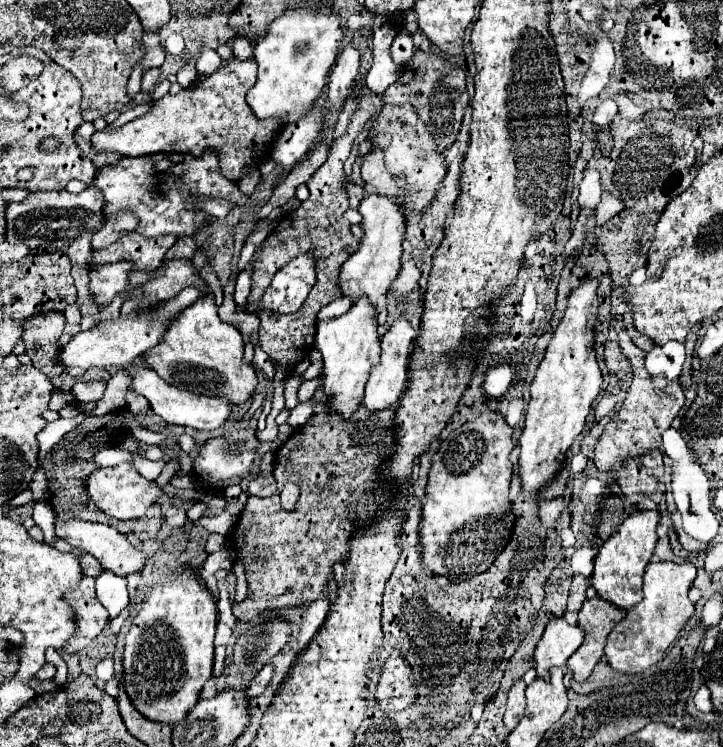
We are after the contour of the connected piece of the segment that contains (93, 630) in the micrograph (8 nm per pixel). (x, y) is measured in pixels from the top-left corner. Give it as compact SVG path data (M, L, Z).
M82 576L80 584L64 594L64 600L72 606L76 622L76 632L72 640L64 644L64 652L76 654L104 630L108 624L108 612L96 598L92 576Z

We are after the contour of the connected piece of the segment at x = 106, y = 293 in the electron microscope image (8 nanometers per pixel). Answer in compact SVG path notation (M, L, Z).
M116 262L90 272L90 294L96 304L108 304L118 292L126 290L130 270L130 262Z

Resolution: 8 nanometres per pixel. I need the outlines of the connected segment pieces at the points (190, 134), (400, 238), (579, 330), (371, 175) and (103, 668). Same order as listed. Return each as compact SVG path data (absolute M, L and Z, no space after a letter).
M230 58L230 62L222 62L218 72L210 76L196 78L190 88L180 90L178 94L166 94L160 98L152 110L120 128L104 128L92 136L92 146L98 152L118 152L122 156L150 156L150 154L190 154L190 156L202 156L206 150L214 150L218 154L220 162L220 174L226 176L228 180L238 182L244 174L248 174L252 168L256 168L260 162L268 160L274 148L274 142L282 130L282 120L280 118L268 118L260 120L254 116L250 106L246 104L246 92L254 86L256 82L256 60L238 60Z
M372 194L364 198L358 206L362 214L364 238L360 250L348 258L348 262L340 268L340 288L344 296L358 300L360 296L368 296L372 304L384 298L390 282L396 278L400 270L400 256L402 256L402 242L404 242L404 214L402 206L396 198Z
M598 278L584 280L568 296L566 312L554 330L544 358L530 384L526 424L520 434L520 478L526 492L542 488L566 460L574 438L582 432L592 402L602 390L602 372L594 350L594 326L598 318Z
M374 148L368 156L364 156L364 164L362 164L362 180L366 184L370 184L372 188L380 188L380 190L392 190L402 186L400 178L394 178L392 174L386 172L384 168L384 156L380 152L380 148Z
M106 656L104 660L100 660L98 662L98 666L96 666L96 676L98 676L98 680L102 680L102 682L108 682L112 676L114 676L114 658L112 656Z

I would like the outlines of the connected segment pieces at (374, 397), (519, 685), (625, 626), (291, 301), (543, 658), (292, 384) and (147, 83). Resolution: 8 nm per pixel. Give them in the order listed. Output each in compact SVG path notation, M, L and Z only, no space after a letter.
M398 316L390 330L382 336L382 352L380 352L380 364L376 368L372 368L370 378L366 382L366 392L364 392L364 406L372 412L372 410L384 410L388 406L394 406L398 402L398 396L402 392L402 386L408 380L408 364L410 364L410 354L414 350L414 340L416 340L416 330L412 328L412 324L404 318Z
M518 680L512 690L508 692L508 706L506 706L506 712L504 712L504 724L508 730L516 728L516 724L522 720L524 716L524 708L526 708L526 698L524 698L524 690L526 690L526 684L524 680Z
M650 562L644 574L644 598L632 606L620 624L610 632L606 640L606 660L618 672L638 674L652 664L656 664L664 652L678 638L680 628L694 614L694 604L688 598L688 590L696 578L696 566L690 562L674 564L674 562Z
M304 252L298 258L290 260L284 268L280 268L280 272L276 272L258 308L272 310L276 314L292 314L304 304L314 284L316 284L314 260L310 252Z
M552 618L534 652L538 676L548 680L548 670L552 666L564 666L568 658L580 648L582 640L584 630L578 624L572 626L564 618Z
M291 376L284 387L285 408L291 410L298 402L298 388L301 384L300 376Z
M158 68L144 72L144 78L142 78L142 92L152 92L152 88L154 88L156 82L158 82L158 76L160 76L160 70L158 70Z

